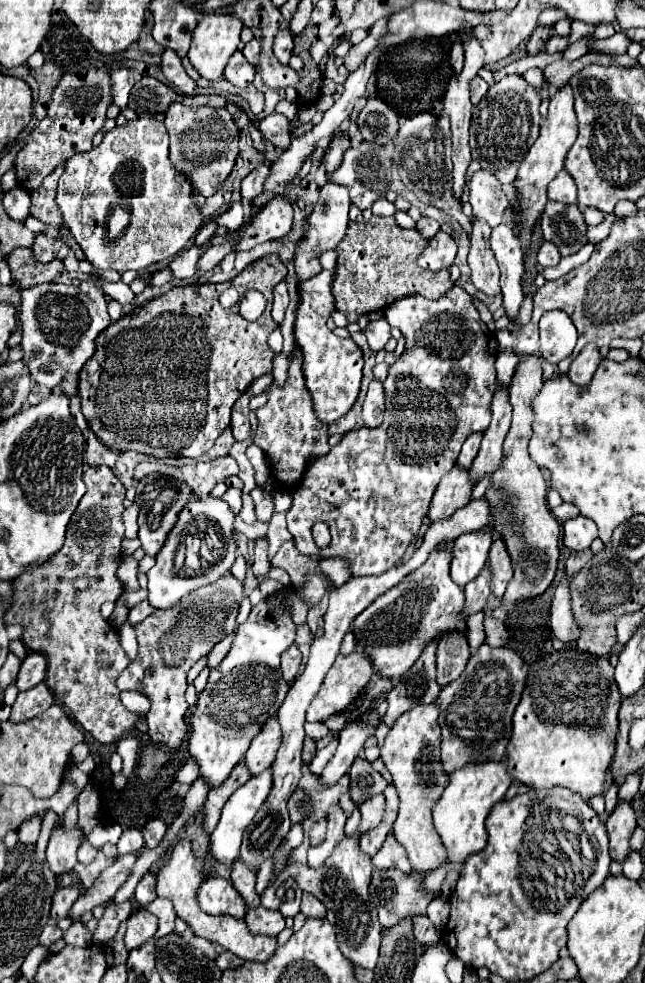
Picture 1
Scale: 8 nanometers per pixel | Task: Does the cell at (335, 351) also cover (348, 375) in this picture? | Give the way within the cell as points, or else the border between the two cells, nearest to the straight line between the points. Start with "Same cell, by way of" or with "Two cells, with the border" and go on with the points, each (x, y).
Same cell, by way of (343, 355)

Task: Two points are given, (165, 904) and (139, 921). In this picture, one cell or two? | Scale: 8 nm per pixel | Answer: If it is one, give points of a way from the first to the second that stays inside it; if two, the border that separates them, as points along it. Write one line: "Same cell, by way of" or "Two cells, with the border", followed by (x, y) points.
Two cells, with the border (142, 909), (146, 912), (152, 913), (158, 919), (158, 929), (155, 933), (153, 940)

